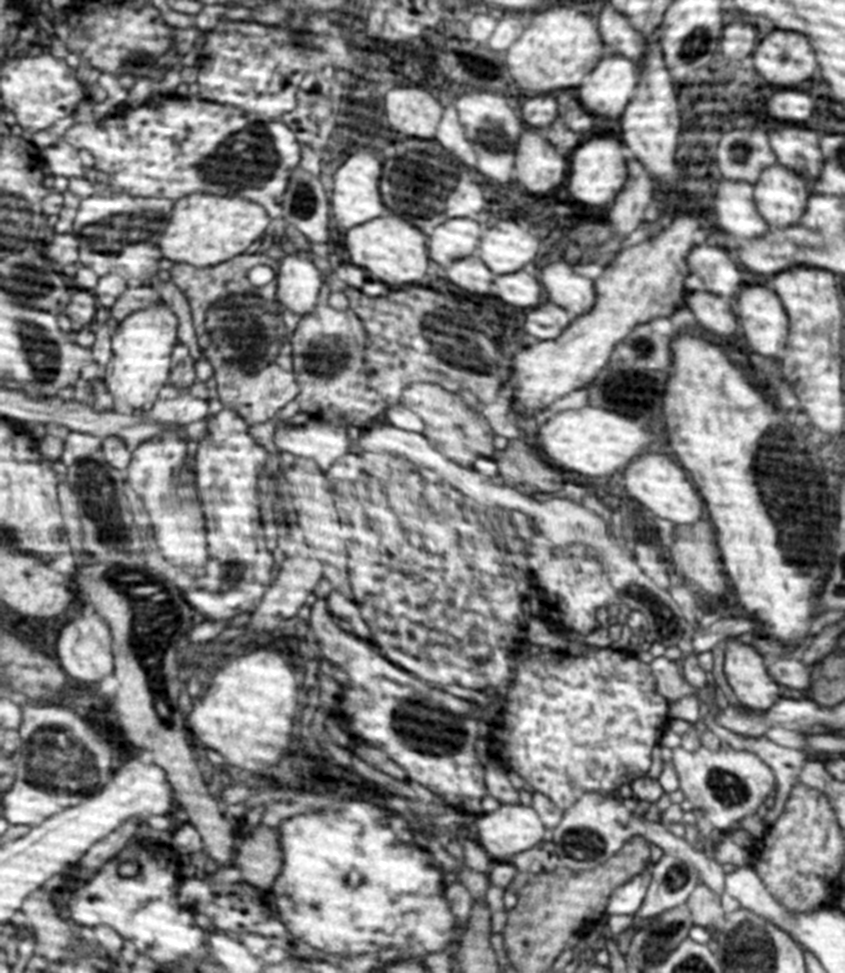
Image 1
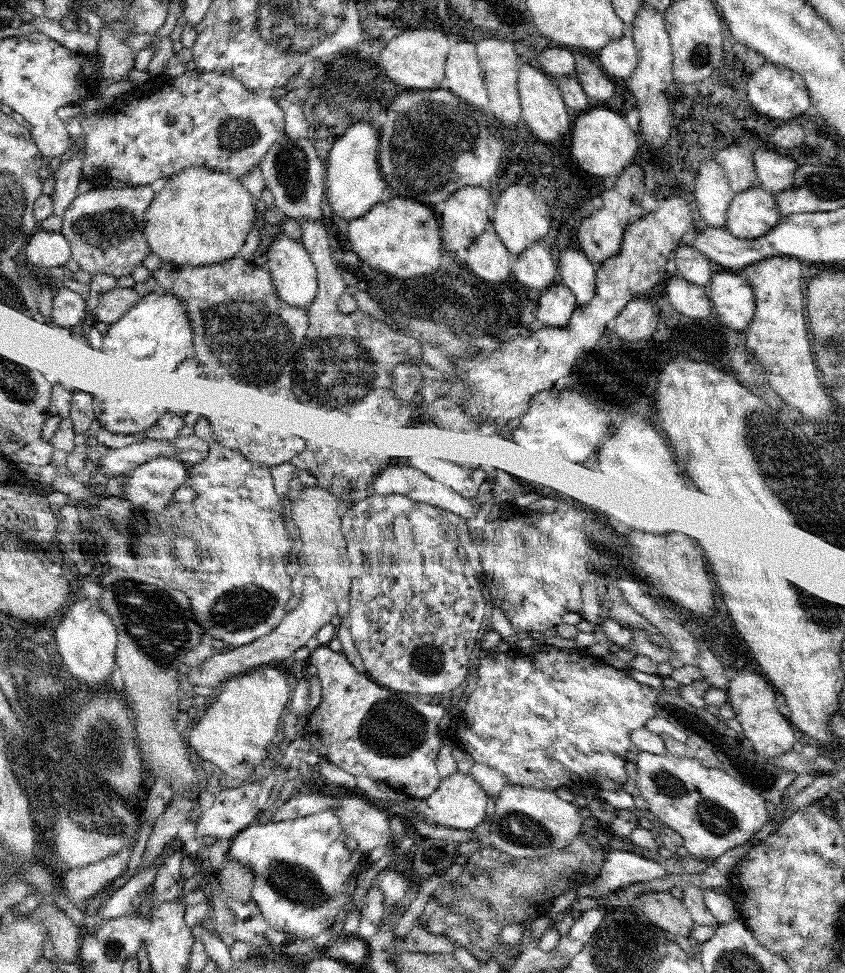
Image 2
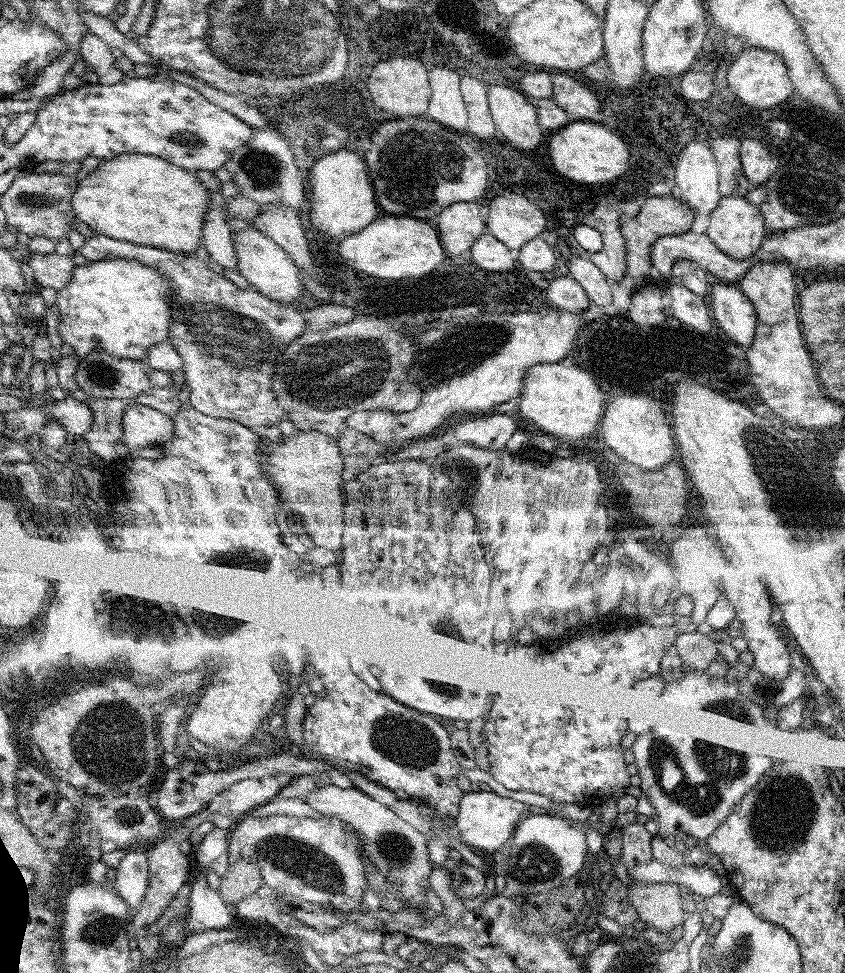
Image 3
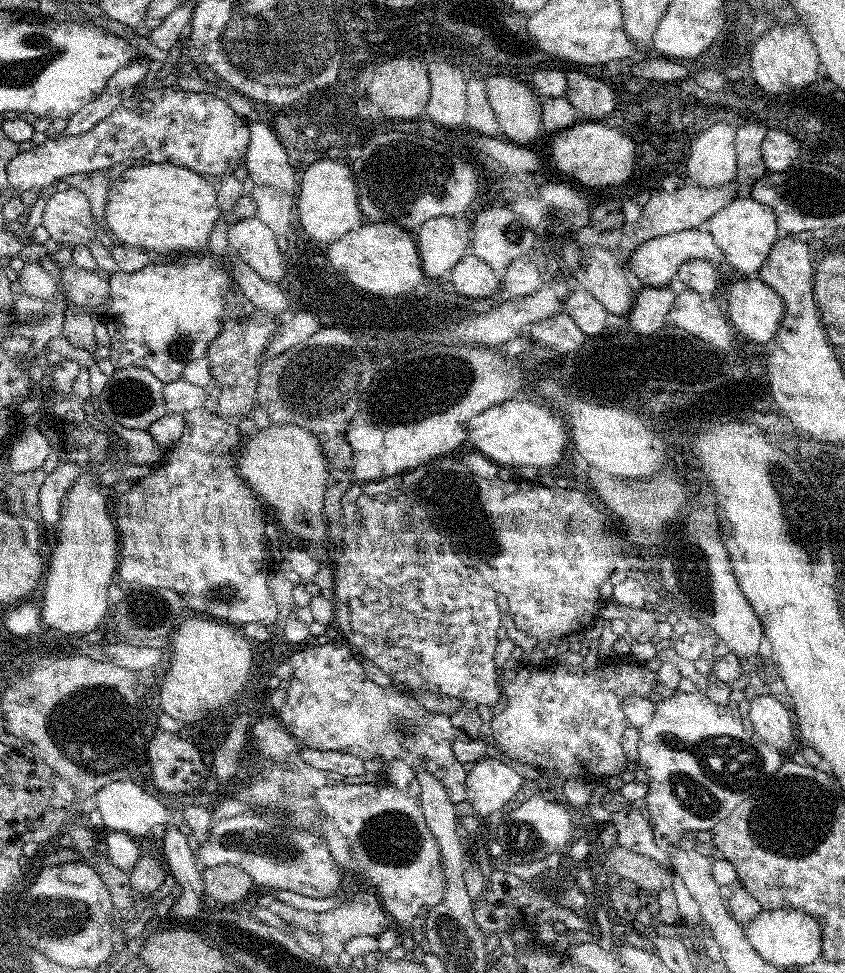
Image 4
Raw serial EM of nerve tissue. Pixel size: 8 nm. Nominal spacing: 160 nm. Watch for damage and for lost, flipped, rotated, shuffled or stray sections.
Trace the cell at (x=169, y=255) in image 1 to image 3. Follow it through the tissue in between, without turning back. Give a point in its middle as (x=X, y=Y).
(x=138, y=198)

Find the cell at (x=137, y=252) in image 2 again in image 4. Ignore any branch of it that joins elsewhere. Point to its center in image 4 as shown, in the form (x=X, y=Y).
(x=67, y=217)

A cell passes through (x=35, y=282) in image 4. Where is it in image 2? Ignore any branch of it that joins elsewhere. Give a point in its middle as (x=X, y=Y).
(x=68, y=308)

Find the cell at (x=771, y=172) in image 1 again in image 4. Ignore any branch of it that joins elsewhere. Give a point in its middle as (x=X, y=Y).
(x=745, y=231)

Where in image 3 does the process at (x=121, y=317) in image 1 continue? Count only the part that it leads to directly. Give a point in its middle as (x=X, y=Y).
(x=54, y=271)

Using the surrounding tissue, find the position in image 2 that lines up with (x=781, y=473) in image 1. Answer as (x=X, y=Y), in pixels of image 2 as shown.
(x=772, y=451)

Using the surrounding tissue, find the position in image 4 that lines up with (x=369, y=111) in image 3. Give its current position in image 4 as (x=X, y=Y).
(x=363, y=118)

